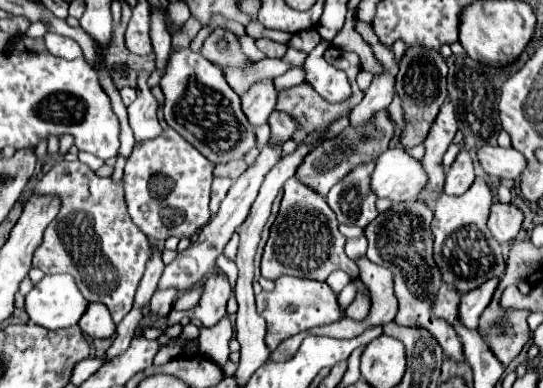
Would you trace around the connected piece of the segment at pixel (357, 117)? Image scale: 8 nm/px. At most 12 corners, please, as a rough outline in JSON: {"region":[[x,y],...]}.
{"region":[[370,23],[356,31],[372,47],[382,71],[374,75],[364,99],[350,113],[352,125],[364,125],[394,99],[396,59]]}

